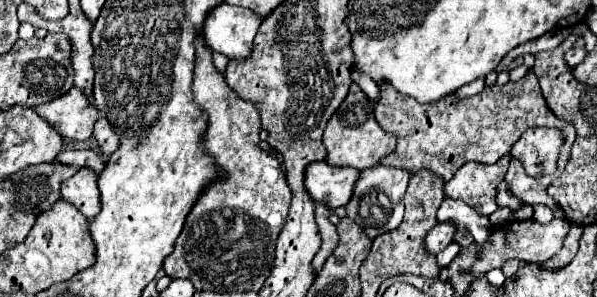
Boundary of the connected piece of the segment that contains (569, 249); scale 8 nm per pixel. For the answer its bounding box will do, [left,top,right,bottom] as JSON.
[541,225,581,271]

